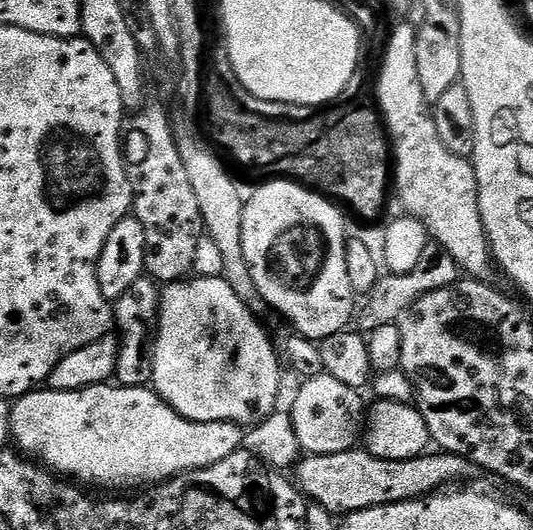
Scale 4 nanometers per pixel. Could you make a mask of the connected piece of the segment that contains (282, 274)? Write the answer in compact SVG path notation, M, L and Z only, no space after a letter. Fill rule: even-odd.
M278 177L266 181L259 191L249 192L242 208L244 257L256 281L256 289L271 312L279 311L285 322L304 337L321 341L347 330L356 315L356 296L348 285L346 264L346 219L327 196L307 189L297 181Z

